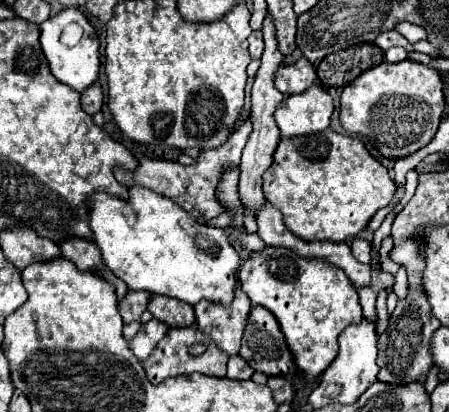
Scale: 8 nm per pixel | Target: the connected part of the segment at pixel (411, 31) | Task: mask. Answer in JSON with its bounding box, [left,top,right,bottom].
[396,23,426,43]

